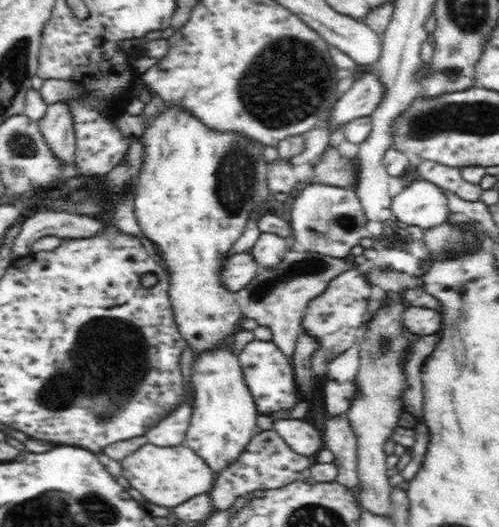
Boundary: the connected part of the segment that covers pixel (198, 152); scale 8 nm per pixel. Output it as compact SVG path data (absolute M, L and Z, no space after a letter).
M166 108L144 132L142 140L140 140L141 148L144 150L144 160L140 164L140 175L138 176L138 184L134 187L134 215L144 237L148 241L154 243L158 247L159 256L164 260L169 272L169 289L168 294L171 297L172 311L176 317L175 323L178 325L180 334L185 338L187 344L192 348L192 352L196 355L198 352L204 352L208 348L216 348L218 344L225 341L228 336L232 336L236 332L239 324L244 321L243 313L240 305L236 302L235 294L224 287L224 283L220 283L220 272L228 257L229 250L235 245L236 241L246 228L246 218L250 212L254 212L254 208L258 208L256 212L264 212L266 210L266 202L268 202L268 169L270 162L264 160L262 152L260 152L259 142L255 142L243 136L240 132L218 132L215 129L208 128L202 120L198 120L186 108Z

